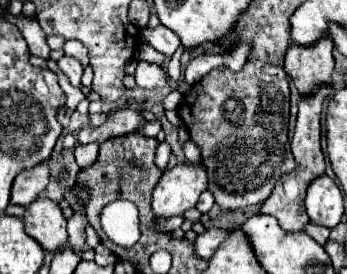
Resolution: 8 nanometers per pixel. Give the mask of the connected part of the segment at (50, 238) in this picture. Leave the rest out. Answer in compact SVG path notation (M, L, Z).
M38 197L34 203L30 203L24 211L22 221L26 233L36 239L46 251L56 253L68 243L66 219L62 217L58 203L50 199Z

